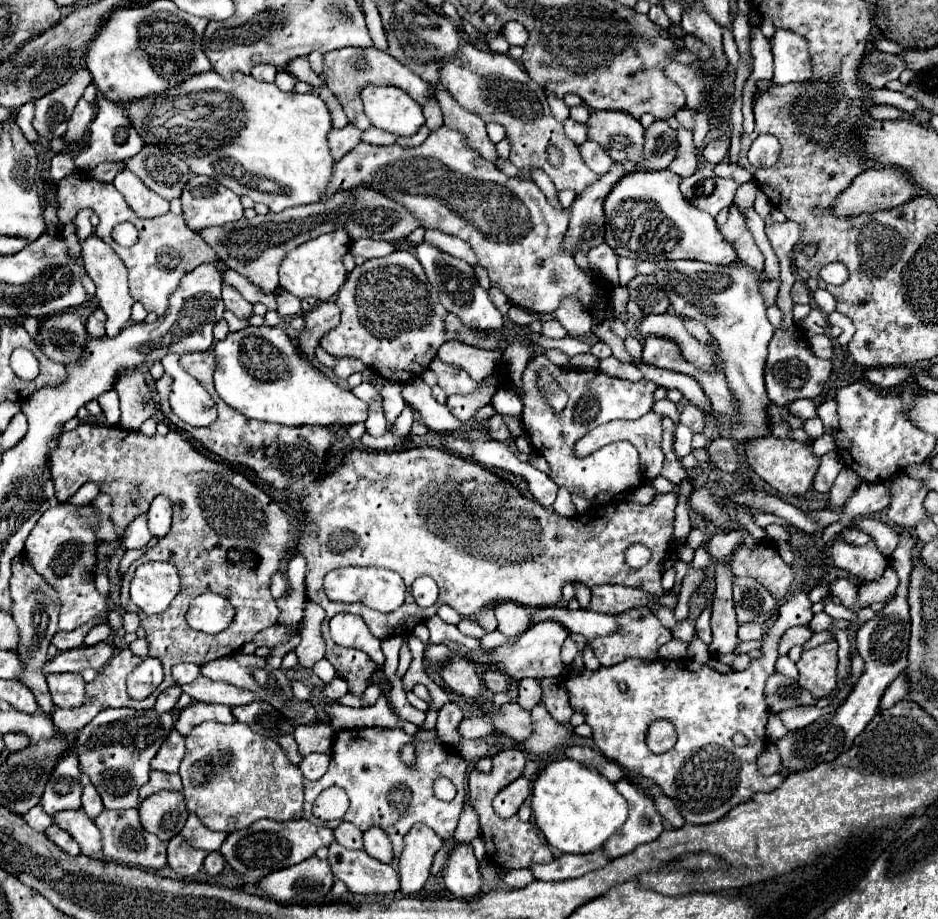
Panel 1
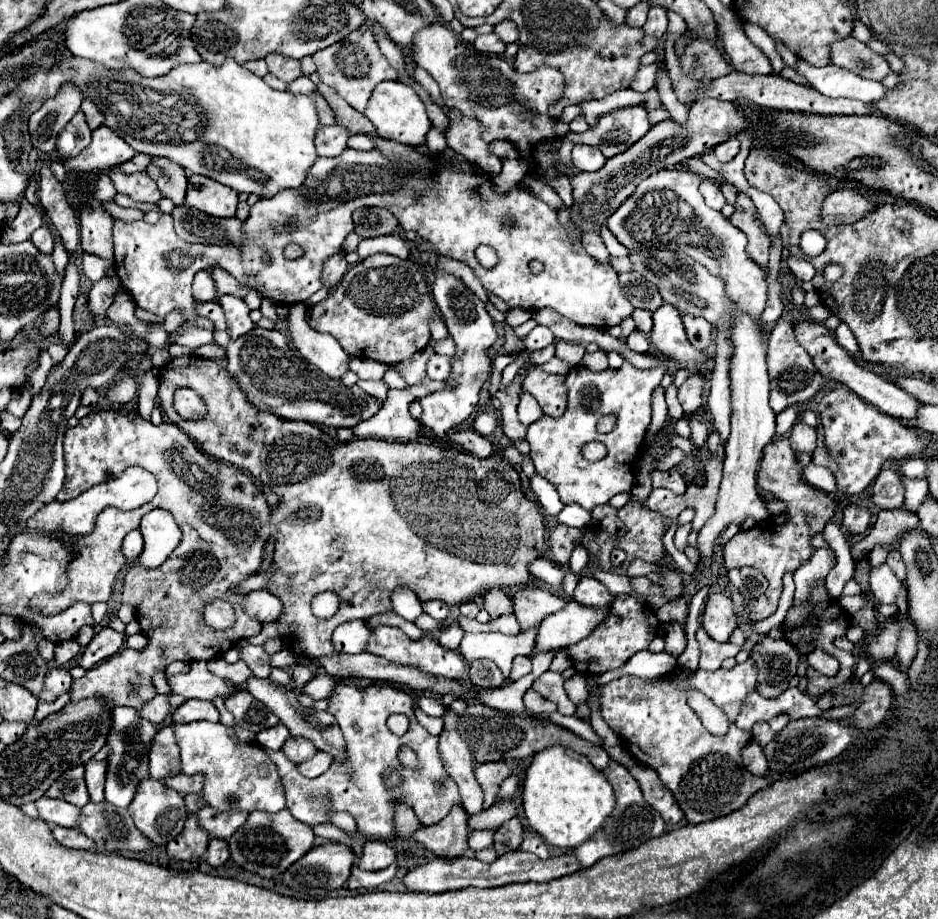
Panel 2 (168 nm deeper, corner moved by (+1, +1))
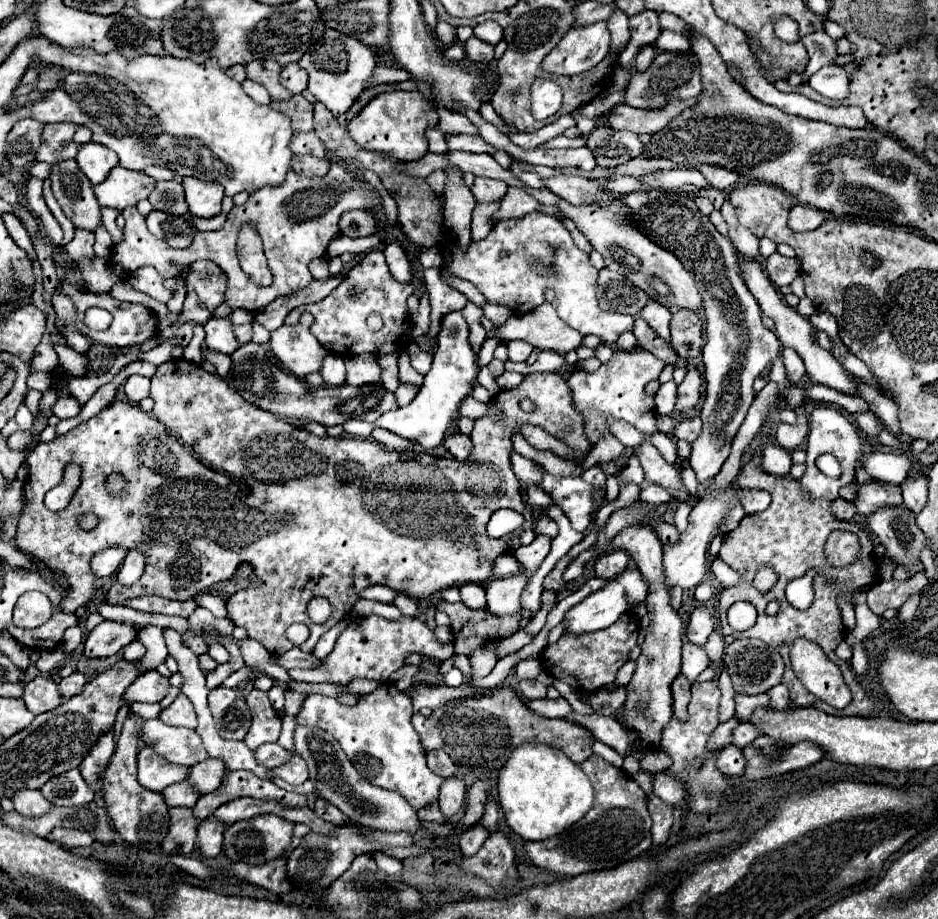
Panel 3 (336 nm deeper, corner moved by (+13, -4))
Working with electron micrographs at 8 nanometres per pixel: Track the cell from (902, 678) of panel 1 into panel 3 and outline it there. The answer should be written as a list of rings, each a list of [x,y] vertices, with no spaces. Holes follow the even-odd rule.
[[[920,592],[912,594],[912,596],[900,606],[898,616],[900,616],[902,622],[910,622],[910,620],[912,620],[912,616],[914,616],[914,612],[916,612],[916,608],[918,608],[918,600],[920,600]]]

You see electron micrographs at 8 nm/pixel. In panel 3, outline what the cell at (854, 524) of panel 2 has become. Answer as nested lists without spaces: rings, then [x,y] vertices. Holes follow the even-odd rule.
[[[838,498],[838,500],[830,502],[830,512],[840,520],[852,520],[852,516],[856,514],[856,508],[854,508],[852,502],[848,502],[844,498]]]

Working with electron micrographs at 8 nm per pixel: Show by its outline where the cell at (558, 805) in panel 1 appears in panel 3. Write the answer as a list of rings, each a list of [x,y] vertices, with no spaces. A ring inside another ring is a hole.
[[[522,744],[510,754],[498,776],[498,798],[508,826],[524,840],[544,840],[578,822],[594,804],[594,790],[586,774],[558,748]]]

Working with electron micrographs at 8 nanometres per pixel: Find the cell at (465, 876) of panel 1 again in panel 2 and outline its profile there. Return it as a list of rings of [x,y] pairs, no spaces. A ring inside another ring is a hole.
[[[454,807],[440,823],[420,827],[414,839],[424,843],[434,855],[442,859],[456,859],[468,851],[468,815],[462,807]]]

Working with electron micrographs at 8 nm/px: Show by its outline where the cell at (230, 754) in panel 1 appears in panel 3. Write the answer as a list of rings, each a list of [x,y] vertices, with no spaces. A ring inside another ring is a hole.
[[[160,718],[146,720],[140,726],[140,738],[146,746],[154,748],[154,752],[172,764],[194,766],[196,762],[208,758],[196,730],[174,728],[164,724]]]

